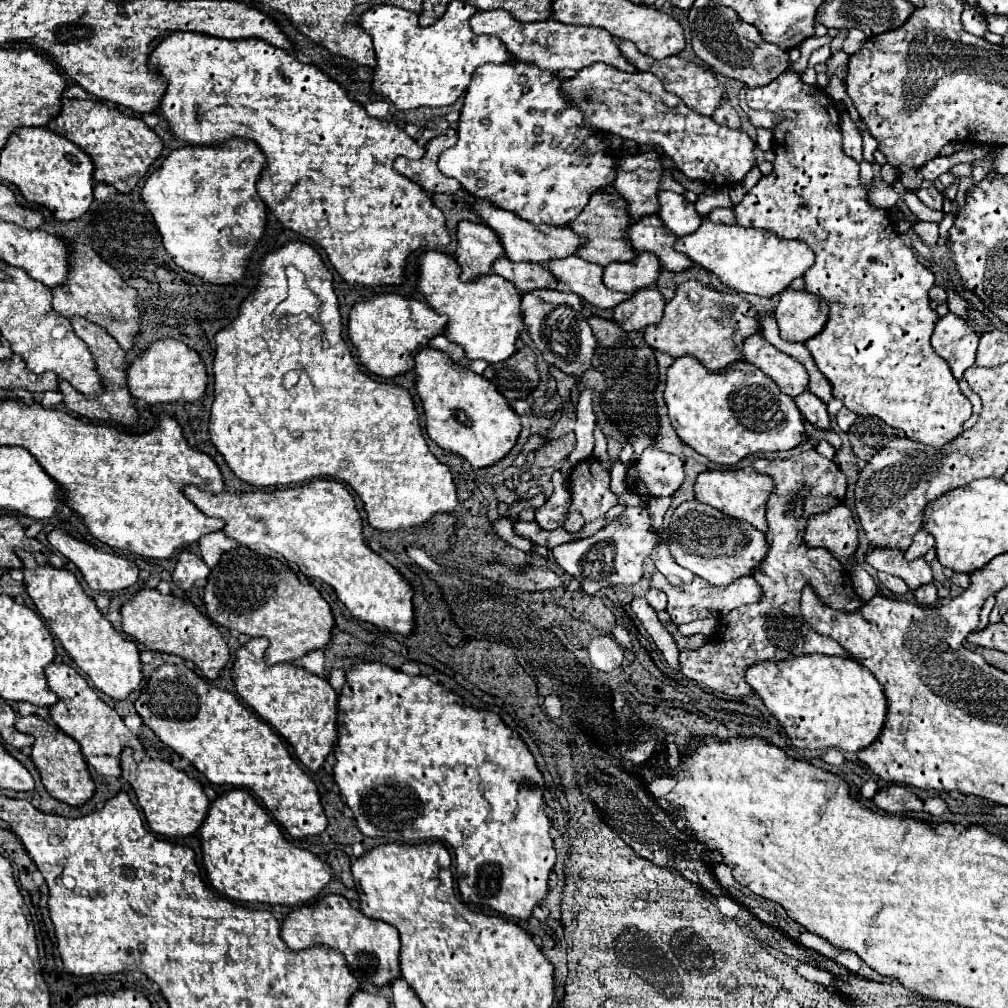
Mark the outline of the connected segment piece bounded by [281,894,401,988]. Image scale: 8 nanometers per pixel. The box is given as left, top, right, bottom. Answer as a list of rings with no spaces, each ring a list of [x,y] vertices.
[[[331,894],[313,904],[295,908],[283,922],[283,940],[291,950],[303,950],[313,944],[325,944],[341,952],[353,972],[369,984],[381,988],[401,978],[399,970],[399,932],[393,924],[371,920],[355,910],[345,896]]]

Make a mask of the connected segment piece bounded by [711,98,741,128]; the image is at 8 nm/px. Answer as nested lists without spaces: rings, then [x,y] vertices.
[[[723,98],[723,100],[721,100],[721,106],[713,112],[711,118],[713,118],[715,122],[719,122],[719,124],[729,126],[729,128],[739,128],[739,126],[741,126],[741,124],[739,124],[739,114],[737,114],[735,108],[731,106],[729,98]]]

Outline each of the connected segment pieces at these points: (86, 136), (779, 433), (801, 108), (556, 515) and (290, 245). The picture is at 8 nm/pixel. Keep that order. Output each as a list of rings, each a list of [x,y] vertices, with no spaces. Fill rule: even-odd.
[[[63,98],[63,106],[59,116],[55,116],[47,128],[65,136],[73,144],[77,144],[83,152],[87,152],[95,164],[93,178],[97,182],[107,182],[115,186],[119,192],[131,192],[131,188],[145,176],[149,166],[159,158],[163,144],[161,138],[137,116],[127,116],[117,108],[109,108],[97,100],[69,100]]]
[[[689,354],[675,358],[675,362],[667,370],[667,384],[663,398],[667,404],[671,426],[675,428],[677,436],[695,452],[703,454],[707,460],[717,464],[733,466],[747,454],[789,450],[805,440],[803,414],[797,410],[793,398],[783,394],[771,378],[767,378],[757,366],[745,360],[737,360],[729,364],[725,370],[711,372],[705,370],[705,366],[701,366],[701,362],[697,362],[697,358]]]
[[[785,72],[781,74],[779,78],[775,78],[773,82],[765,84],[765,86],[759,86],[759,88],[753,88],[749,90],[747,88],[747,104],[749,108],[753,110],[765,110],[765,112],[773,112],[777,116],[783,116],[785,110],[795,110],[799,112],[799,118],[797,120],[787,120],[783,118],[781,124],[777,124],[773,128],[773,152],[775,152],[775,160],[773,160],[773,172],[763,176],[747,194],[745,198],[735,206],[735,214],[737,214],[737,224],[743,226],[743,228],[765,228],[765,230],[771,230],[775,234],[779,234],[781,238],[797,238],[797,240],[803,240],[811,246],[811,250],[815,252],[815,264],[811,270],[807,270],[807,274],[803,276],[805,280],[805,290],[823,298],[827,304],[829,304],[829,320],[825,324],[825,328],[815,336],[815,338],[809,338],[805,342],[807,350],[811,352],[815,364],[819,366],[819,370],[825,374],[825,378],[833,384],[833,392],[835,392],[835,398],[839,398],[851,412],[855,414],[861,414],[861,416],[877,416],[881,418],[883,422],[887,422],[889,426],[893,428],[899,428],[903,430],[909,438],[913,440],[919,440],[923,444],[929,444],[929,446],[935,446],[935,448],[941,448],[945,442],[951,442],[955,436],[959,436],[963,432],[963,424],[971,418],[971,402],[963,396],[963,392],[959,390],[957,386],[957,380],[955,376],[951,374],[951,368],[949,364],[933,350],[931,346],[931,334],[933,334],[933,326],[937,322],[937,312],[929,306],[929,290],[931,286],[935,284],[935,276],[931,270],[927,270],[913,254],[913,250],[899,238],[897,230],[895,230],[895,224],[889,216],[889,210],[885,208],[877,208],[869,202],[869,184],[861,184],[859,182],[859,164],[857,160],[853,160],[851,156],[847,156],[843,152],[843,142],[841,142],[841,114],[835,106],[835,100],[831,100],[825,92],[821,92],[821,86],[809,86],[805,84],[799,74],[795,72]]]
[[[559,470],[552,474],[554,491],[545,504],[535,511],[535,520],[545,530],[554,530],[563,526],[571,504],[569,491],[563,488],[566,478]]]
[[[287,242],[281,248],[267,252],[259,260],[259,270],[259,282],[241,302],[239,316],[215,338],[215,402],[211,406],[209,434],[235,476],[257,488],[291,486],[315,478],[345,482],[363,500],[369,524],[385,532],[417,528],[441,510],[455,510],[459,498],[451,470],[431,454],[421,434],[411,394],[403,386],[369,378],[357,366],[345,344],[333,278],[317,250],[305,242]],[[289,264],[305,276],[307,286],[321,300],[317,318],[311,318],[309,314],[303,314],[303,318],[289,314],[273,316],[275,306],[285,298],[285,268]],[[287,372],[291,372],[293,378],[291,388],[283,382]]]

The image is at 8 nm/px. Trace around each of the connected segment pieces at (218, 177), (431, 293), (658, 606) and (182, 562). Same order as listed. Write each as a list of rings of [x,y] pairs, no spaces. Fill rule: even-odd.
[[[235,136],[221,144],[177,148],[149,174],[141,198],[177,266],[213,284],[235,284],[247,276],[247,260],[265,228],[265,204],[255,190],[263,166],[261,148]]]
[[[427,250],[417,256],[417,292],[437,314],[445,314],[449,318],[443,336],[459,344],[467,358],[481,358],[489,364],[495,364],[515,352],[515,340],[523,330],[519,308],[521,296],[519,290],[503,276],[485,274],[473,282],[461,282],[453,256]]]
[[[651,588],[649,592],[647,592],[647,602],[655,608],[655,610],[665,610],[665,606],[667,606],[667,596],[665,596],[665,592],[663,590],[657,590],[657,588]]]
[[[181,552],[177,566],[173,570],[173,584],[181,590],[189,590],[199,580],[205,580],[209,576],[209,572],[211,570],[199,556],[195,556],[191,552]]]

